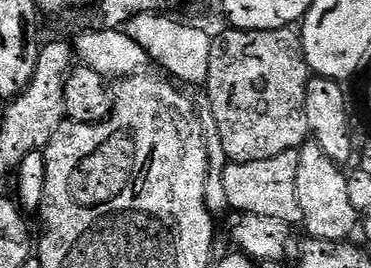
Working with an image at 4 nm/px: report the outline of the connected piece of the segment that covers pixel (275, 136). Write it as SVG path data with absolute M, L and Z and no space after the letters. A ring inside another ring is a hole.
M292 27L269 31L227 30L220 36L217 34L210 45L210 73L206 84L208 107L216 122L214 133L221 138L227 162L270 161L270 157L278 157L278 153L303 147L310 139L304 108L310 72L299 34Z

